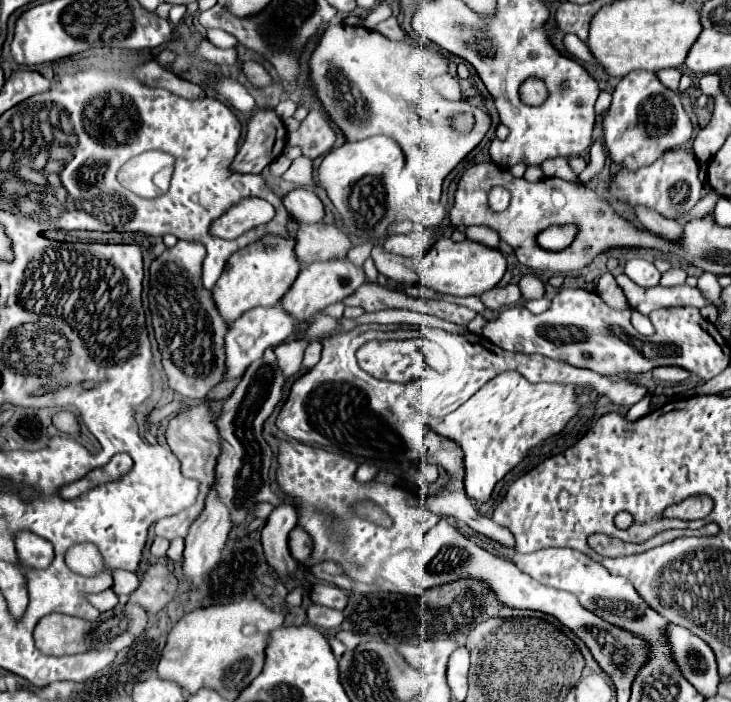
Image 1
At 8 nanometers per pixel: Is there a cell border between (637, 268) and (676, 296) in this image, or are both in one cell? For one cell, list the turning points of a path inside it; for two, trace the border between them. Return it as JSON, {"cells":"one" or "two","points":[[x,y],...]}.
{"cells":"two","points":[[621,270],[632,281],[634,281],[636,285],[639,285],[640,287],[652,288],[659,284]]}

